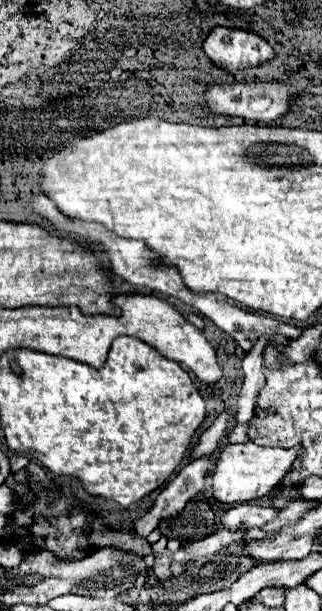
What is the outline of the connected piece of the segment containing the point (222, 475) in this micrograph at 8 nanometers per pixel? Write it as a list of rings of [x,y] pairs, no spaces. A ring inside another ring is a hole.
[[[252,442],[246,444],[226,444],[216,460],[216,468],[212,472],[212,488],[214,500],[224,504],[240,504],[266,496],[292,466],[292,460],[300,454],[300,448],[262,448]]]

